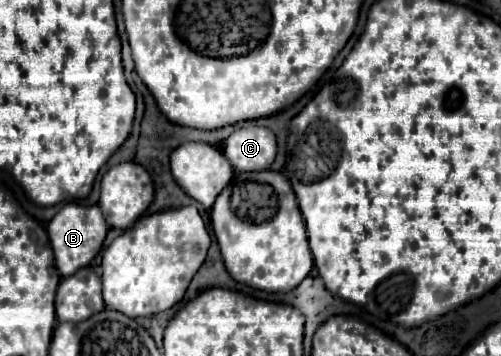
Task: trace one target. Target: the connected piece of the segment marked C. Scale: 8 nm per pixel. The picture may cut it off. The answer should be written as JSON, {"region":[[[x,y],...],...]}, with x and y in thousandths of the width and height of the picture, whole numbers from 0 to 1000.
{"region":[[[497,354],[469,365],[445,416],[461,466],[477,483],[505,483],[505,478],[533,478],[553,427],[549,376],[537,360]]]}

